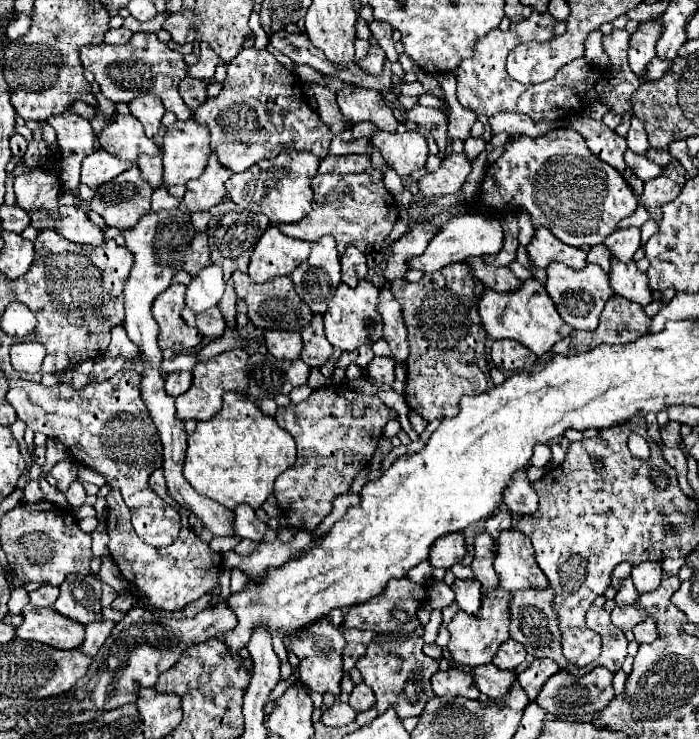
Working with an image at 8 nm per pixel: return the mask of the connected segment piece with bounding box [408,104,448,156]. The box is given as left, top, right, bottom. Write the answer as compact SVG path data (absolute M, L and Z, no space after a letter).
M418 104L412 110L408 110L408 120L416 122L418 126L432 132L432 136L434 136L438 148L440 148L440 156L442 156L446 146L448 146L448 136L446 136L448 116L438 108L424 108L424 106Z

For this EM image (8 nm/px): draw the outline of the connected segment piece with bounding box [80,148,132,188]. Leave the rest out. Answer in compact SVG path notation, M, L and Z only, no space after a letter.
M104 148L92 152L84 162L82 162L82 176L80 182L90 186L90 188L98 188L104 182L110 182L112 178L116 178L118 174L126 172L132 164L128 164L122 158L116 158L114 154L106 152Z

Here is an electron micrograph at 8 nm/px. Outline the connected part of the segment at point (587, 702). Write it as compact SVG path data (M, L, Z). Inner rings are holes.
M602 666L590 670L588 674L584 674L582 678L574 678L572 674L560 670L558 674L554 674L546 686L542 688L540 696L536 698L536 702L552 716L584 716L584 714L596 714L600 712L612 698L614 698L614 690L612 690L612 678L614 674Z

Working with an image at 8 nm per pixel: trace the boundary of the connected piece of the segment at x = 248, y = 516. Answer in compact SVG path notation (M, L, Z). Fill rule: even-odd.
M238 506L234 510L234 534L240 538L250 538L250 540L262 540L266 532L266 524L258 520L256 512L250 510L250 506Z

